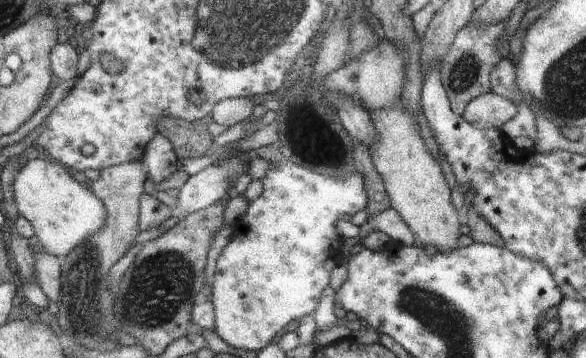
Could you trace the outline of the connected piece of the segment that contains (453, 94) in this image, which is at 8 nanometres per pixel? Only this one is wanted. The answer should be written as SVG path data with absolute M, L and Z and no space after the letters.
M505 19L498 25L474 25L472 22L463 26L454 37L452 46L440 66L441 78L447 97L450 99L451 109L457 115L463 115L472 98L490 92L490 72L494 64L501 60L496 52L496 40L503 33Z

